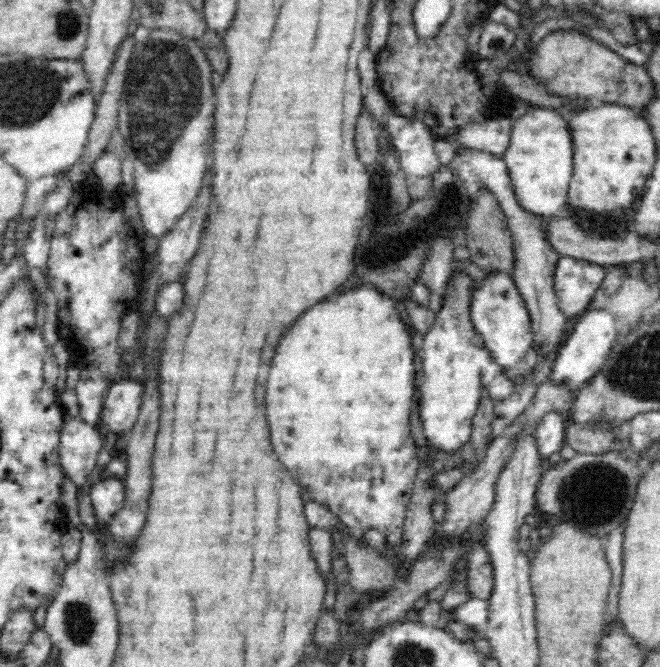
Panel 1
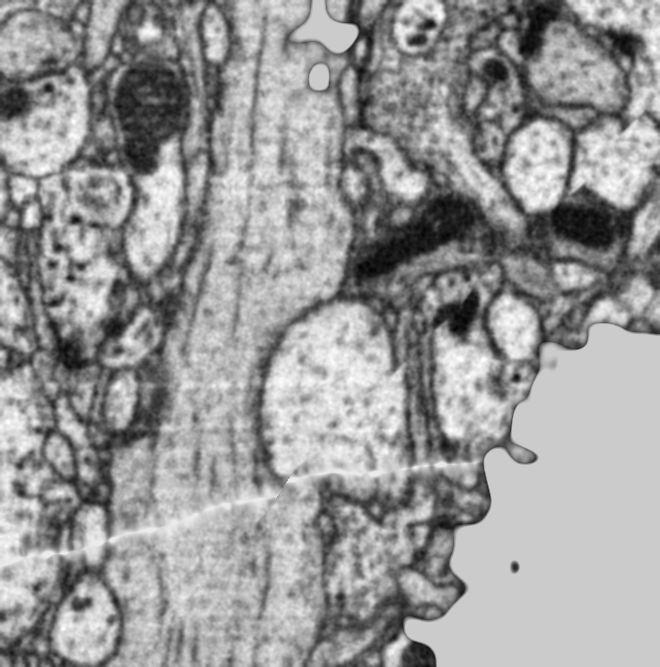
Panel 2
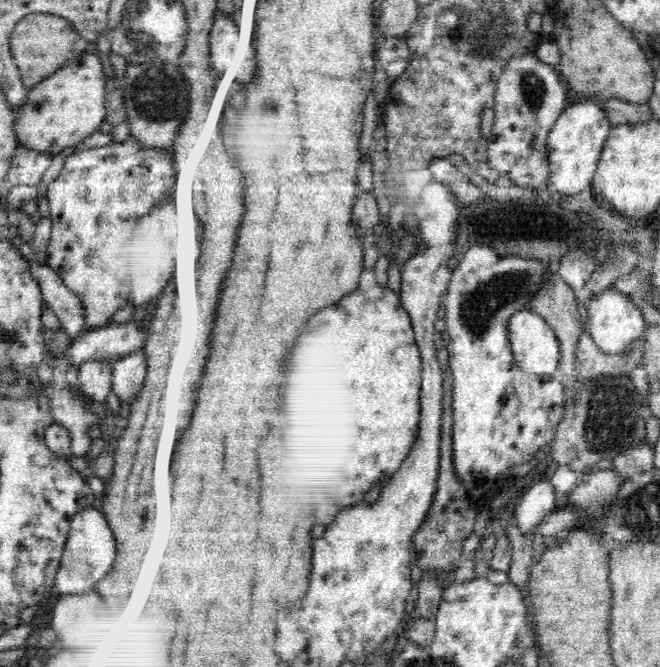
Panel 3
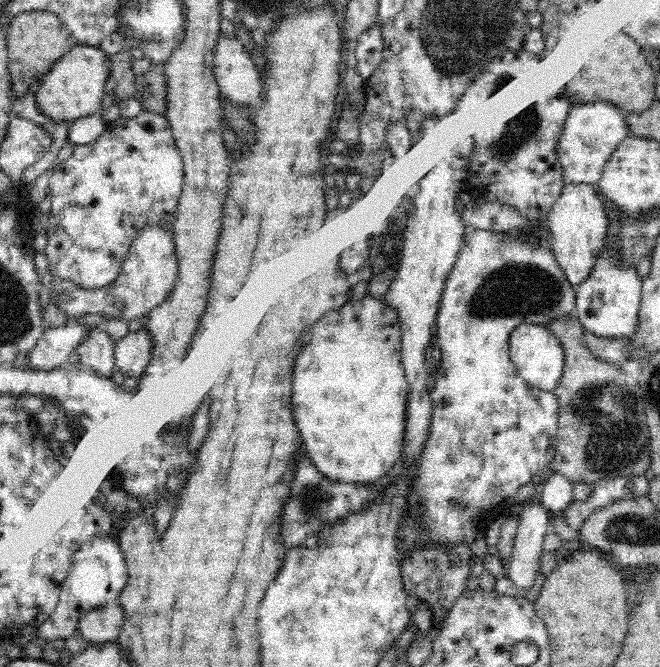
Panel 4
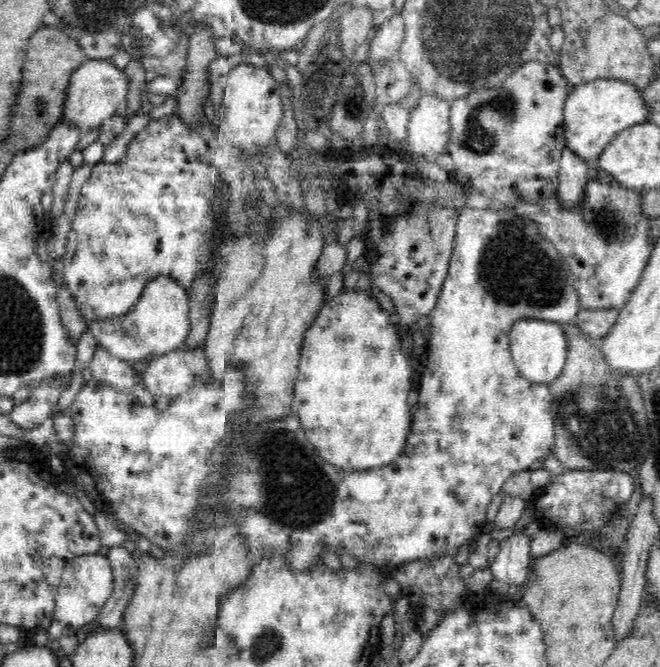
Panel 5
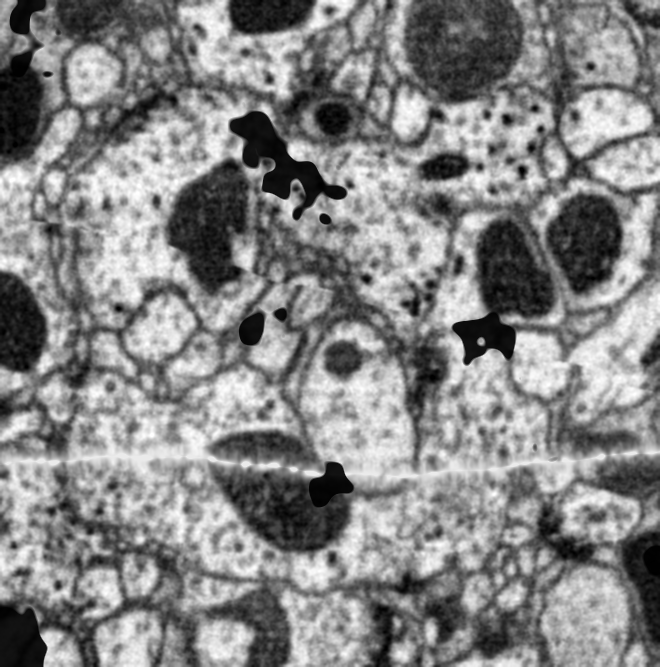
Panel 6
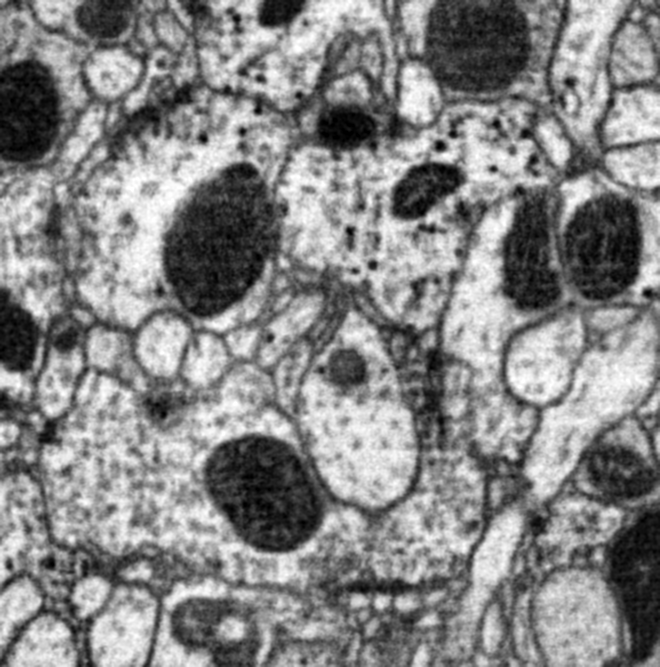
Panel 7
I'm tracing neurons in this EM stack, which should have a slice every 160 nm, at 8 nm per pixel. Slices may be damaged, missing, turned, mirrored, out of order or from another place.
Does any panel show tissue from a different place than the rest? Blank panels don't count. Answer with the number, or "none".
none

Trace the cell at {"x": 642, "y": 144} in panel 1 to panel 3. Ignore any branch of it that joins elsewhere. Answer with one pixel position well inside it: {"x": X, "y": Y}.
{"x": 637, "y": 171}

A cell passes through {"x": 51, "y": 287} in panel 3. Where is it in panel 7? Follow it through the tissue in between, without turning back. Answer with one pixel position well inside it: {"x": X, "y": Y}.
{"x": 160, "y": 344}

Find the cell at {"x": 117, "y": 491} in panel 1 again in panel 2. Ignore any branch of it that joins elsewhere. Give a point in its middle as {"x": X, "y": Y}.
{"x": 90, "y": 527}

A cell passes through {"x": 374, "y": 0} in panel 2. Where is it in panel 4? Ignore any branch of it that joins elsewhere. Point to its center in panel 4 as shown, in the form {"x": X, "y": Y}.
{"x": 362, "y": 13}

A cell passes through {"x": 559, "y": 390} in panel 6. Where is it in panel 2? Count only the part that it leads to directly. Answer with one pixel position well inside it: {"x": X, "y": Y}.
{"x": 518, "y": 332}

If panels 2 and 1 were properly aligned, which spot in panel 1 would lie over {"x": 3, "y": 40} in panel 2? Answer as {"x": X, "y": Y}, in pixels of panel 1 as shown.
{"x": 15, "y": 31}

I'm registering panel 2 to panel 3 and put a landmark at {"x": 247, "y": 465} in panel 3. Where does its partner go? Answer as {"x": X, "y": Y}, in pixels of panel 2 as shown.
{"x": 229, "y": 473}

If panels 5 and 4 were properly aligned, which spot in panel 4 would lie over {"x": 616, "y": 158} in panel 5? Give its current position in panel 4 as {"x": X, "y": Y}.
{"x": 622, "y": 175}

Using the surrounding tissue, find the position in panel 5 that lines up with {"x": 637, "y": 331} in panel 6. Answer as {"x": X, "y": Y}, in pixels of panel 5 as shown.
{"x": 651, "y": 323}

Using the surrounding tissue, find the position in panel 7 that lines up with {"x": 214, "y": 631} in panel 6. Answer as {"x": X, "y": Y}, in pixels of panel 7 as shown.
{"x": 201, "y": 630}

